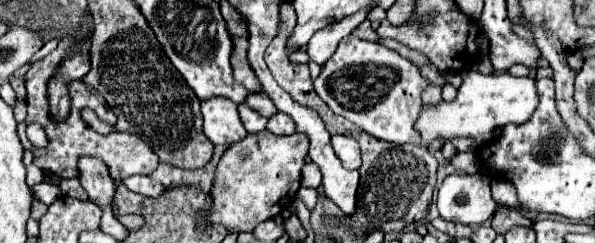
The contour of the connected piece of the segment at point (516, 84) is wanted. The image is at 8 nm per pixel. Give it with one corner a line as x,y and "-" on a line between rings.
471,67
467,77
457,91
453,101
439,101
435,105
423,105
421,115
417,117
417,131
423,139
423,145
429,145
435,139
443,143
455,137
471,137
477,145
485,147
491,143
491,135
497,127
509,123
525,123
537,107
535,81
531,77
513,77
505,75
481,75
477,67

